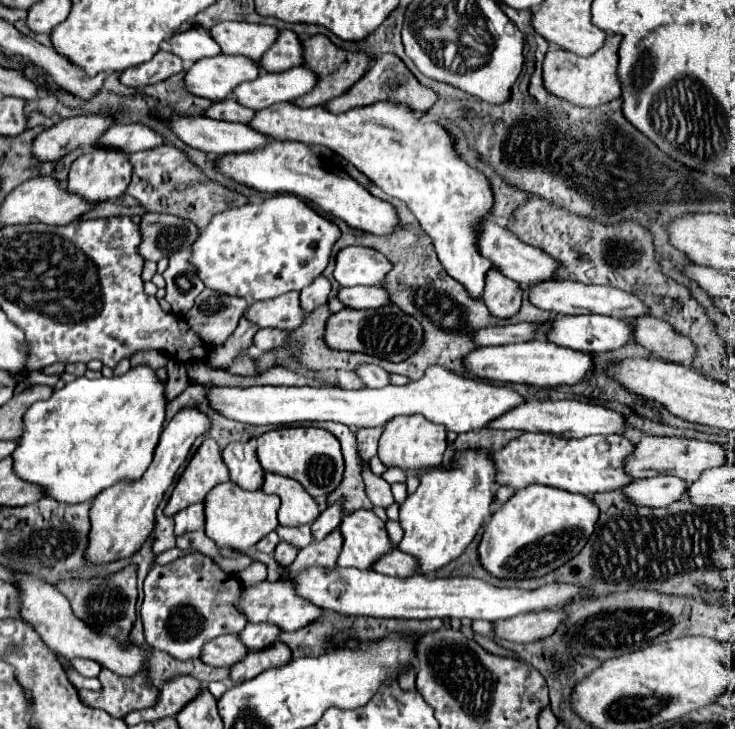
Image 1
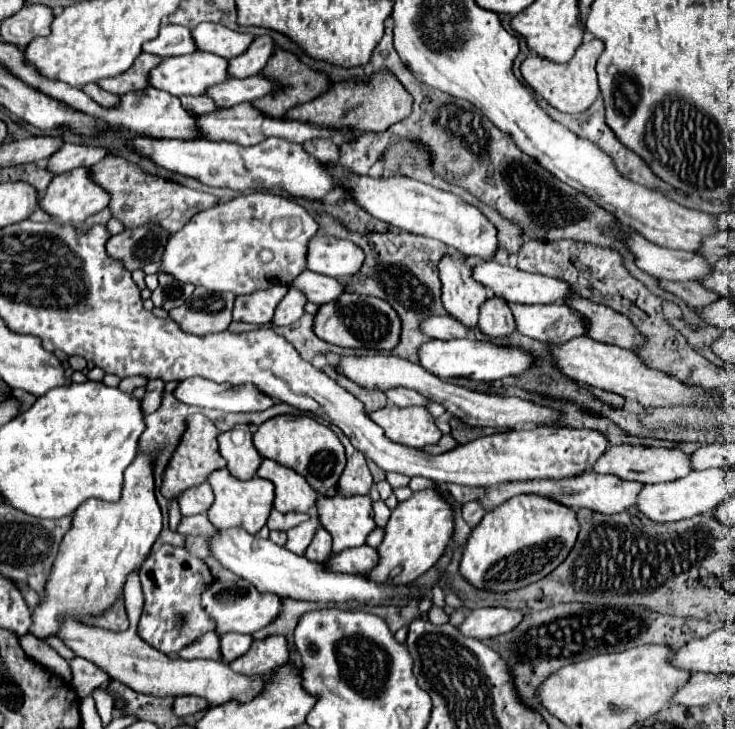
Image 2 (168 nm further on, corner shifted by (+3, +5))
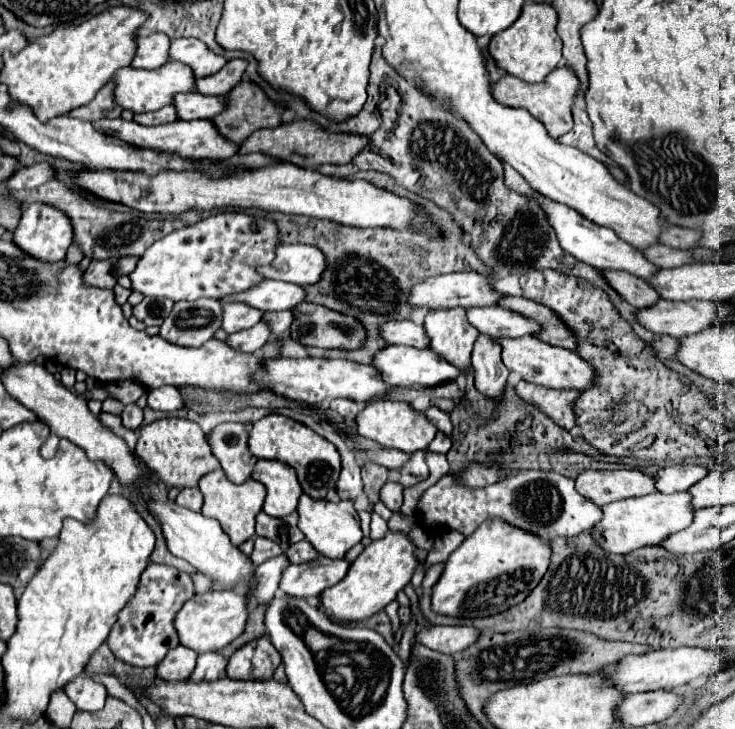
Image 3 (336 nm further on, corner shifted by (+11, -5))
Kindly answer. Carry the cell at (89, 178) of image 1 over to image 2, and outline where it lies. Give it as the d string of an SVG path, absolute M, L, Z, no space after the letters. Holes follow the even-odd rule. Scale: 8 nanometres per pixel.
M77 168L77 170L65 172L65 174L53 176L51 184L47 186L45 196L41 198L41 210L51 214L51 218L59 224L85 222L91 214L103 210L107 204L109 204L109 192L101 190L101 186L93 180L91 168Z

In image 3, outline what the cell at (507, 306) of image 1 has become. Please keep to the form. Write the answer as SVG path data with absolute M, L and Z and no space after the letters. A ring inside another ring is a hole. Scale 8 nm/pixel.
M481 334L473 348L473 370L475 370L475 388L493 400L499 400L505 392L509 370L501 364L501 348L493 342L491 336Z

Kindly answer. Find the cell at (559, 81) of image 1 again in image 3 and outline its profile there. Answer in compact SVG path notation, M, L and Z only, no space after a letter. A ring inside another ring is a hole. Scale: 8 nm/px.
M561 66L561 68L555 68L543 82L539 84L527 84L515 76L501 76L491 92L493 92L493 98L499 102L499 104L505 104L505 106L511 106L511 108L525 108L529 110L529 114L537 120L541 120L541 124L545 124L545 130L549 132L549 136L553 136L555 140L559 136L563 136L565 132L569 132L573 128L573 120L571 120L571 106L573 106L573 100L575 100L575 92L579 88L579 80L577 76Z

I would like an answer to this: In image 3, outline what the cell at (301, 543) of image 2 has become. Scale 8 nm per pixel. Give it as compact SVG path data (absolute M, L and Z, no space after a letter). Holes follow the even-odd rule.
M283 556L271 558L267 562L263 562L261 566L257 566L257 592L245 592L245 596L249 598L251 606L263 606L267 602L271 602L277 586L279 586L279 578L283 568L289 564L289 560Z

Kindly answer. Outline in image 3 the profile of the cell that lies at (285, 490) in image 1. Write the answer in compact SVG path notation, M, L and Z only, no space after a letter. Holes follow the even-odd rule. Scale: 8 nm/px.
M257 460L253 470L253 480L261 482L267 488L263 512L275 518L287 516L297 508L297 500L301 496L301 486L295 470L281 460Z

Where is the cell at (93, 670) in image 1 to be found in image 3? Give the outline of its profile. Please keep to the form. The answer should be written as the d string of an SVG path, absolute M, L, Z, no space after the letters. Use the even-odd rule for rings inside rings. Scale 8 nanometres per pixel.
M77 676L77 680L71 680L65 686L65 692L69 700L77 706L77 710L85 710L85 712L101 710L107 698L105 686L89 676Z

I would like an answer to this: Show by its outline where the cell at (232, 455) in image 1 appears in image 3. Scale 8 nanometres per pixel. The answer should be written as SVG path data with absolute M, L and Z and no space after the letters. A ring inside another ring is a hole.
M233 422L219 424L209 434L209 446L213 454L221 462L221 468L225 470L227 478L237 484L249 480L257 462L257 458L249 452L247 438L247 426Z

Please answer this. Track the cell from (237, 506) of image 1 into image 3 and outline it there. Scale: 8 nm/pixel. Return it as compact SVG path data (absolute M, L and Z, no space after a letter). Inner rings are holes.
M221 468L207 472L201 480L199 480L199 490L205 498L201 514L207 518L217 518L221 528L225 528L229 540L233 540L233 544L243 544L245 540L255 536L255 516L263 506L265 500L265 486L261 482L255 480L245 480L243 484L233 484L225 472Z

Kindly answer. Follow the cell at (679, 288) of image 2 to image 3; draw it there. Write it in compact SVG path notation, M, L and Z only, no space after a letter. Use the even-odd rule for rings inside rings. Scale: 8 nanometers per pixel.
M599 270L607 284L631 306L635 308L649 308L649 304L657 302L657 292L645 284L639 276L633 276L629 272L609 272L609 270Z

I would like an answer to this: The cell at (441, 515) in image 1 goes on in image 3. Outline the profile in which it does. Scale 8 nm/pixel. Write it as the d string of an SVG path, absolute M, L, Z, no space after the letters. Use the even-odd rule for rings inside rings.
M387 532L385 538L373 540L349 566L349 572L341 582L331 586L327 592L319 596L321 610L331 616L337 624L361 622L383 610L391 600L395 600L397 592L411 580L417 560L413 556L415 544L409 540L407 534L393 534Z

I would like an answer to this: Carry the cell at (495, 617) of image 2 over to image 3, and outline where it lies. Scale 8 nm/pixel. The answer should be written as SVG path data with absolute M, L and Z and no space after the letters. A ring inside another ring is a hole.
M427 626L415 634L415 642L441 654L455 654L477 640L477 630L469 626Z

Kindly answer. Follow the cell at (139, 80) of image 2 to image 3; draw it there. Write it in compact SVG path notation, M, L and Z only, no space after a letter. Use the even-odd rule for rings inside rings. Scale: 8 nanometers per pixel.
M109 82L97 92L97 96L89 104L75 108L73 112L69 112L69 116L87 120L87 122L95 122L99 118L119 118L121 112L123 110L113 104L113 84Z

